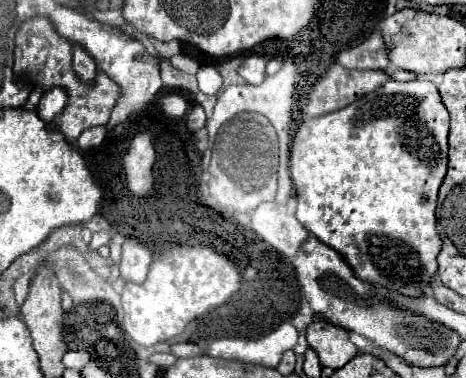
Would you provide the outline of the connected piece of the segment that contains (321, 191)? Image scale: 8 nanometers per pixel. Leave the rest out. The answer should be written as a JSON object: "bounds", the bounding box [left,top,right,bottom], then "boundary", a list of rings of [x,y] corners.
{"bounds":[290,78,450,296],"boundary":[[[414,78],[410,82],[388,80],[388,84],[382,84],[380,88],[376,88],[376,92],[370,92],[368,96],[362,96],[352,106],[346,106],[332,114],[304,120],[290,144],[290,178],[298,192],[298,212],[296,212],[298,220],[318,240],[322,240],[324,244],[338,250],[344,256],[344,260],[348,264],[352,264],[356,278],[360,278],[364,282],[388,286],[406,296],[420,296],[424,292],[424,288],[420,288],[420,286],[426,284],[426,288],[428,288],[436,280],[436,270],[438,270],[436,258],[442,248],[442,240],[436,230],[436,198],[438,198],[438,188],[444,180],[446,164],[448,164],[448,156],[446,156],[448,154],[448,128],[450,128],[450,116],[442,104],[438,88],[430,80],[422,80],[422,78]]]}

